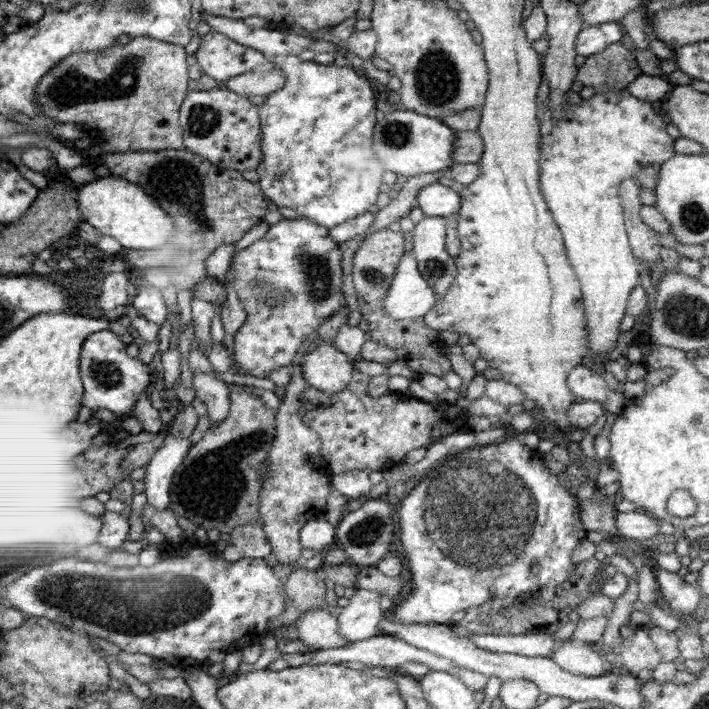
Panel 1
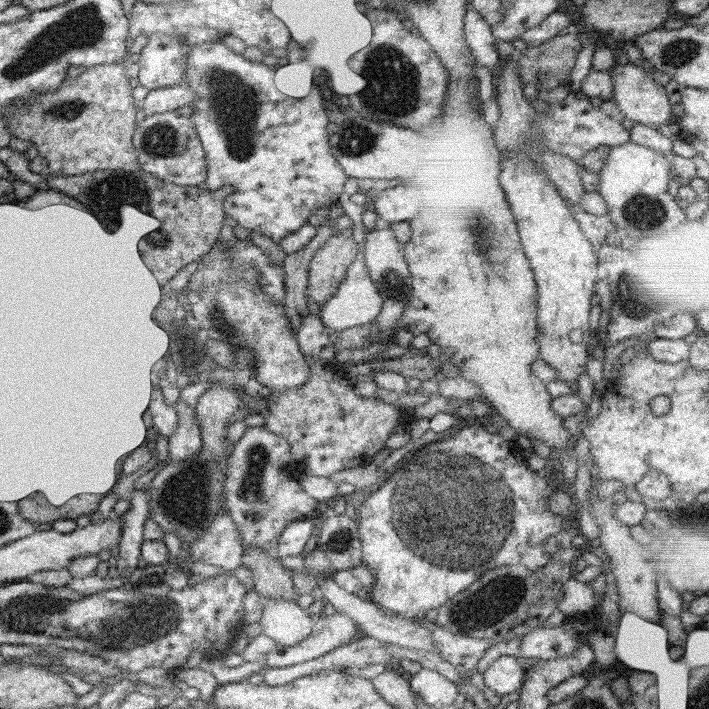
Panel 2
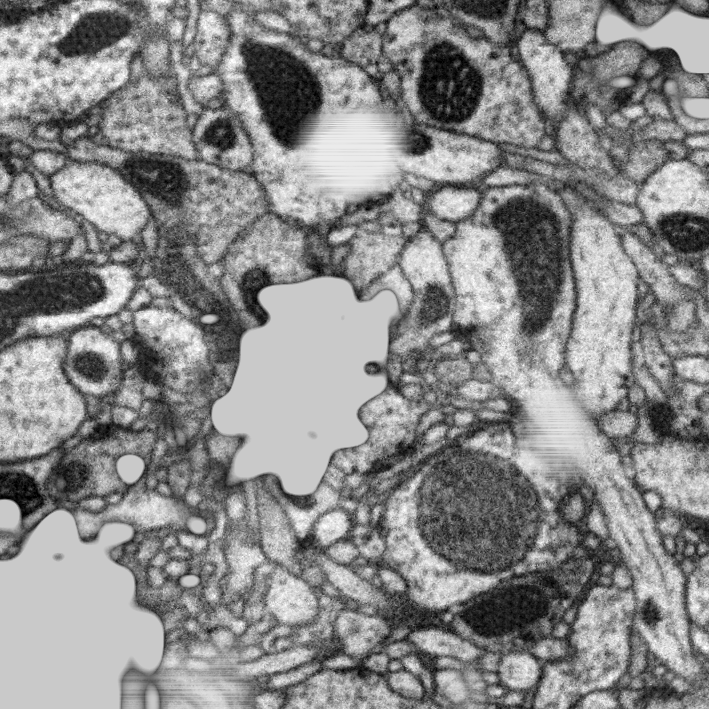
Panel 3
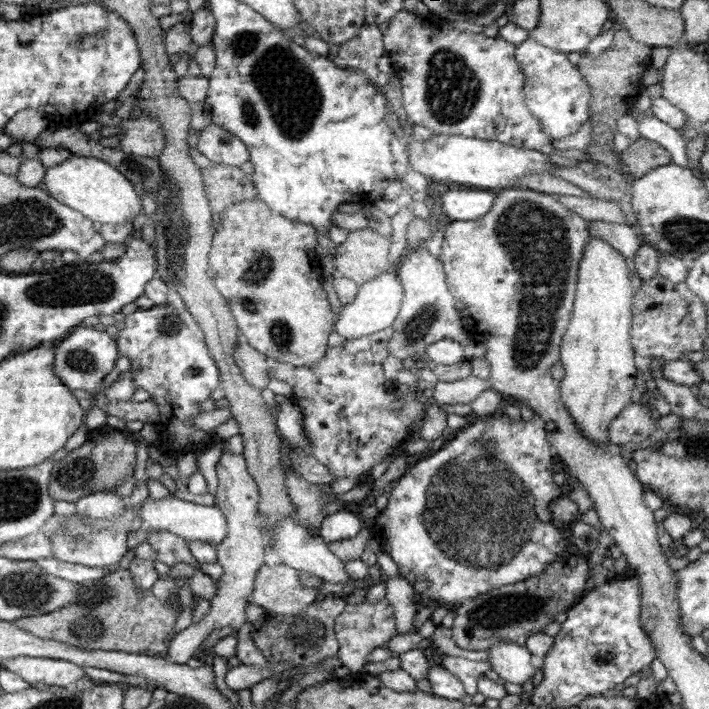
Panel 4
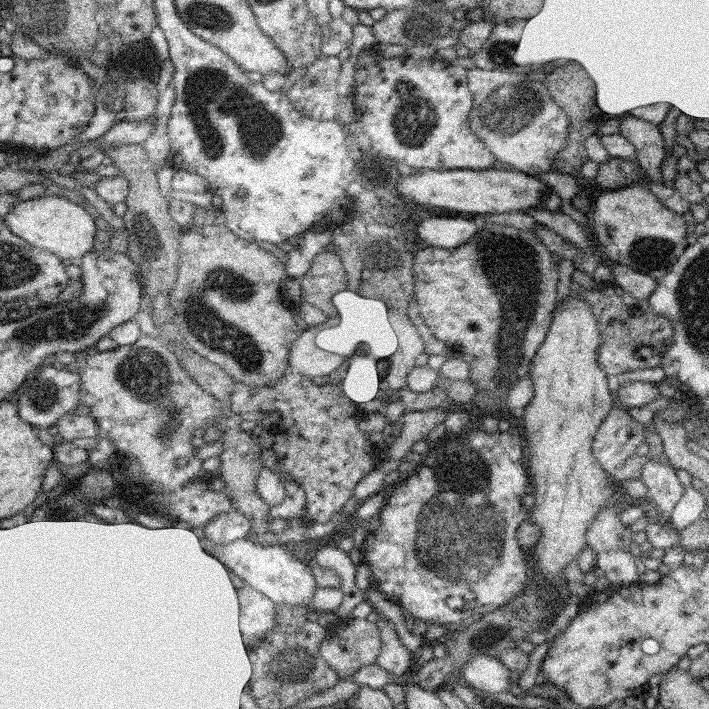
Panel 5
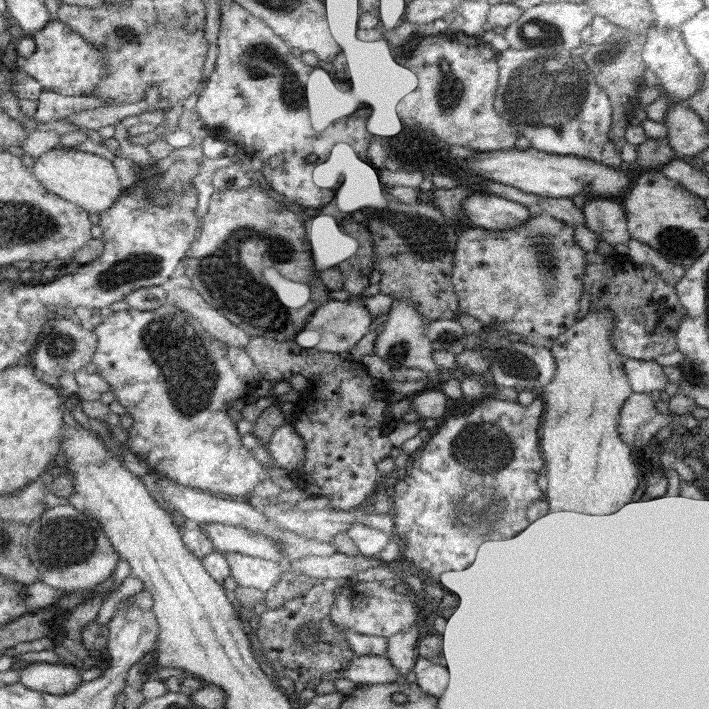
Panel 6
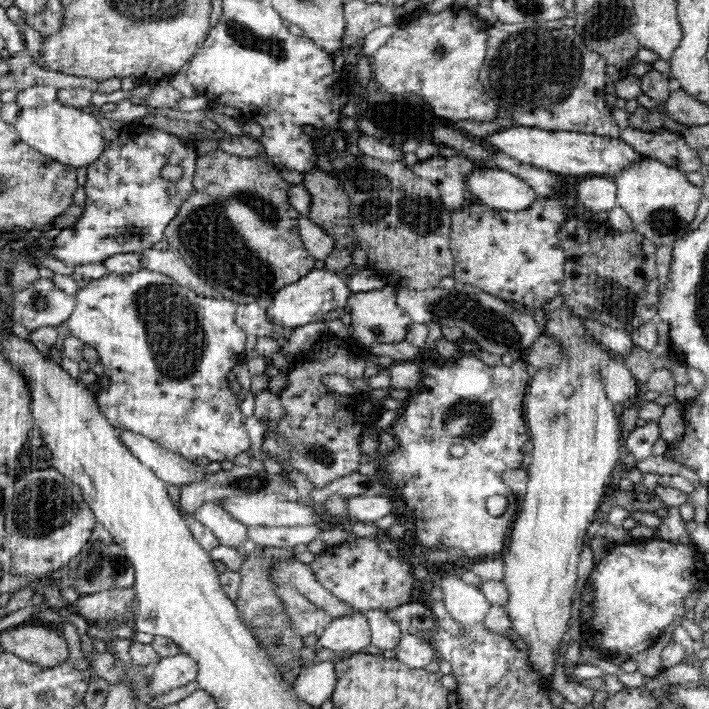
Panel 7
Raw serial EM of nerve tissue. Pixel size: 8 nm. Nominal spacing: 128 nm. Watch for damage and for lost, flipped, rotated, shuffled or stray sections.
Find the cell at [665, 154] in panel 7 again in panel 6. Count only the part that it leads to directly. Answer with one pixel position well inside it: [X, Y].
[682, 170]

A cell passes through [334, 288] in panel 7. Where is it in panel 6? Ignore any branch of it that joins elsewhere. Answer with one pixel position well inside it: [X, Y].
[338, 327]

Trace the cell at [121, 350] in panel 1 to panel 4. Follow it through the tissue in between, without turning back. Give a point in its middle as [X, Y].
[83, 360]

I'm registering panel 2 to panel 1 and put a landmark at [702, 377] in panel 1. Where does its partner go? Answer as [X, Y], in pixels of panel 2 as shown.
[666, 360]

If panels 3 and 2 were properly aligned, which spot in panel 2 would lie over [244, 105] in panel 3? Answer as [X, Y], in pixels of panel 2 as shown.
[191, 118]

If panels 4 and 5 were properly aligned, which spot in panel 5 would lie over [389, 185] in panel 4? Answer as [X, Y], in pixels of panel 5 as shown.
[355, 214]

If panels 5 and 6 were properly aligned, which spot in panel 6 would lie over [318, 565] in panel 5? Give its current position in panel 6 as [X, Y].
[336, 534]

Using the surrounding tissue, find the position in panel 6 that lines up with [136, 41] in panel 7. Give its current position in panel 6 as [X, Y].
[144, 78]

